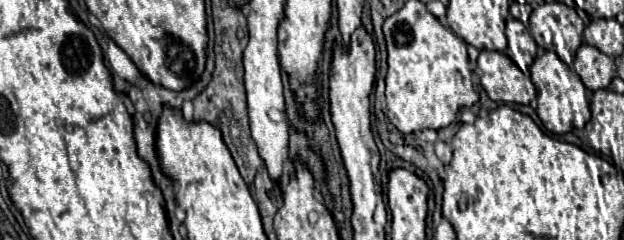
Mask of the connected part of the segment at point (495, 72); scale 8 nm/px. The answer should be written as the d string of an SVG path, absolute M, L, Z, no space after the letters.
M480 51L476 75L488 97L500 103L528 105L536 99L536 87L508 55L498 51Z

